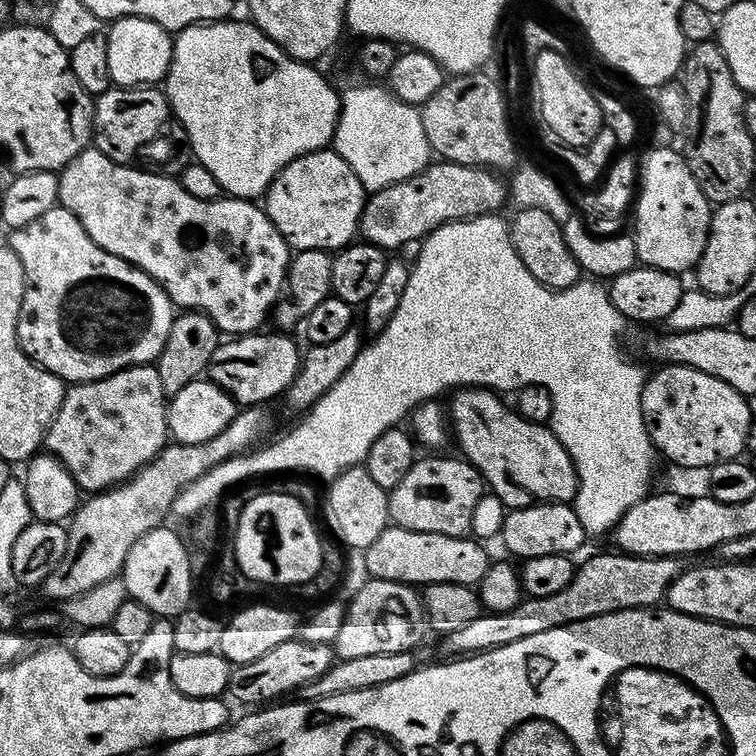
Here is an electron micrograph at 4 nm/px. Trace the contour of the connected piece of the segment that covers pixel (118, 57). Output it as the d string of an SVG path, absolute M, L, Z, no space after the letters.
M124 16L111 21L107 29L106 66L110 66L110 78L117 88L138 88L156 86L167 77L172 61L173 33L168 32L158 22L141 16Z

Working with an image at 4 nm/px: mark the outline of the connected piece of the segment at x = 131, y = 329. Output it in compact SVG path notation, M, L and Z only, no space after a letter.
M59 206L46 210L46 214L42 214L42 218L38 218L34 222L30 222L30 226L11 229L9 236L12 237L6 240L7 247L12 248L14 254L18 254L18 258L22 262L25 282L16 333L21 350L35 364L40 364L50 374L54 374L69 385L74 385L85 384L91 380L101 380L118 370L126 370L130 366L152 364L162 354L162 346L166 346L166 334L170 334L170 326L174 315L172 299L164 293L157 280L150 278L150 274L146 274L141 268L136 268L130 262L126 262L122 258L99 248L90 238L90 234L86 234L82 222L78 222L78 218L74 218L74 214L70 214L70 210Z

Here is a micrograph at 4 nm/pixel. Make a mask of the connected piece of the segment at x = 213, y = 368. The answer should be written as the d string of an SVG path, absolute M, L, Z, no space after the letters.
M281 332L266 333L245 333L227 339L211 355L207 377L224 392L230 393L241 407L260 406L278 394L283 395L300 368L302 352L298 350L293 337Z

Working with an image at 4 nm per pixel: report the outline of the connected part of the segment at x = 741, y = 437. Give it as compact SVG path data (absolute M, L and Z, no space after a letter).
M665 363L649 375L642 390L642 418L652 447L680 468L711 469L713 464L743 457L746 434L754 423L744 395L690 366Z

